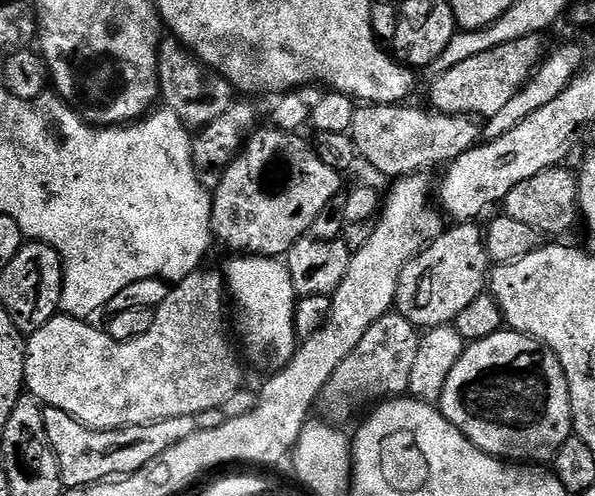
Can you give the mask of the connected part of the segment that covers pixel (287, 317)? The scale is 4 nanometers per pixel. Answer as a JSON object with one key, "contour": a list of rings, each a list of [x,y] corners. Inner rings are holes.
{"contour":[[[234,254],[223,266],[227,295],[237,302],[237,331],[241,334],[240,350],[244,358],[257,367],[280,369],[299,346],[299,336],[293,324],[293,314],[299,298],[293,288],[288,266],[272,255]]]}

